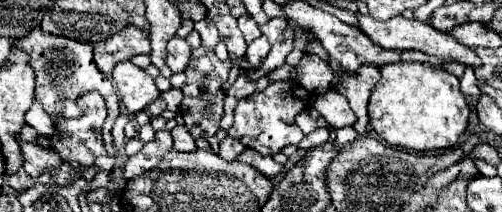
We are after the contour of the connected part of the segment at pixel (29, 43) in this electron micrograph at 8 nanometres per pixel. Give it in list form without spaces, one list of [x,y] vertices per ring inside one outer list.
[[[39,28],[29,32],[25,38],[19,38],[17,48],[23,48],[29,54],[29,66],[35,72],[35,98],[43,104],[43,108],[47,110],[49,116],[53,114],[63,114],[67,118],[75,118],[81,116],[81,110],[75,106],[75,98],[81,96],[81,92],[85,94],[87,90],[99,90],[101,96],[107,102],[107,122],[105,122],[105,130],[103,130],[103,140],[105,140],[105,148],[107,154],[113,156],[115,148],[111,146],[111,126],[115,122],[115,118],[121,114],[119,110],[119,100],[117,100],[117,92],[113,88],[113,84],[97,70],[95,62],[93,62],[93,46],[91,44],[83,44],[83,42],[73,42],[69,38],[63,36],[53,36],[53,34],[45,34]]]

